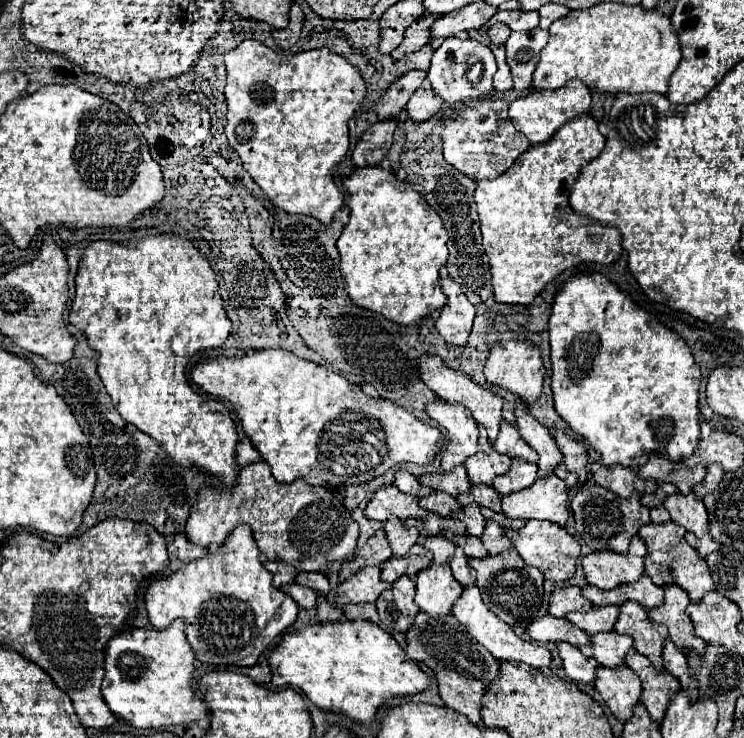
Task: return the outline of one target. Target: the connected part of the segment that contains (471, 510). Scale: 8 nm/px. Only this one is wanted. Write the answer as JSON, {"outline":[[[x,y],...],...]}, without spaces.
{"outline":[[[471,502],[469,506],[463,506],[461,510],[455,512],[455,518],[463,520],[465,526],[467,526],[467,532],[473,534],[473,536],[479,536],[483,532],[483,526],[485,526],[485,518],[481,516],[479,512],[479,504]]]}

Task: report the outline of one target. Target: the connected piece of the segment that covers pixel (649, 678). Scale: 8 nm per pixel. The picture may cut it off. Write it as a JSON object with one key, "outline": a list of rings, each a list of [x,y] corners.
{"outline":[[[633,648],[625,654],[625,664],[631,670],[635,670],[637,676],[641,678],[641,686],[643,686],[641,702],[647,706],[651,718],[655,722],[661,722],[665,714],[665,706],[669,704],[671,696],[679,690],[679,680],[675,680],[675,676],[669,672],[655,670],[653,664]]]}

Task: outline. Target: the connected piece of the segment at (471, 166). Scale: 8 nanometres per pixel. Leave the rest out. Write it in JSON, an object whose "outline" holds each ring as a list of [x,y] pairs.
{"outline":[[[483,98],[471,104],[463,104],[463,108],[455,110],[445,120],[441,132],[445,162],[473,180],[501,176],[517,160],[517,156],[529,148],[527,136],[515,130],[511,124],[507,108],[509,104],[505,100]]]}

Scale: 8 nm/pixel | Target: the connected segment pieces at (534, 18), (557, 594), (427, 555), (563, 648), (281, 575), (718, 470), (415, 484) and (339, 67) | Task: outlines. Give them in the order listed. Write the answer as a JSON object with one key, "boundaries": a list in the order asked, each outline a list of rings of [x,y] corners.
{"boundaries":[[[[513,10],[513,12],[497,12],[487,24],[485,24],[485,28],[489,28],[493,22],[503,22],[503,24],[507,24],[511,30],[519,30],[519,32],[523,32],[523,30],[533,30],[533,28],[537,28],[539,26],[539,16],[537,16],[537,12],[523,12],[523,10]]],[[[565,586],[565,588],[555,588],[549,598],[549,612],[553,616],[565,616],[567,612],[587,612],[591,610],[593,604],[583,598],[581,588],[577,586]]],[[[415,544],[405,556],[391,556],[391,562],[387,562],[381,568],[381,578],[393,584],[403,574],[413,578],[417,572],[421,572],[429,564],[431,564],[431,552],[425,546]]],[[[557,642],[557,648],[559,648],[559,656],[563,660],[563,670],[565,670],[567,678],[573,682],[593,684],[595,672],[599,668],[595,658],[583,656],[575,646],[571,646],[567,642]]],[[[283,560],[267,562],[265,566],[267,566],[267,570],[273,574],[273,584],[275,584],[277,588],[283,588],[283,586],[295,582],[295,574],[297,574],[297,570],[295,570],[293,566],[285,564]]],[[[711,464],[711,466],[707,466],[707,476],[705,476],[705,480],[703,480],[701,484],[697,484],[697,486],[693,488],[693,492],[697,494],[697,498],[703,498],[703,496],[709,494],[711,490],[715,490],[715,486],[721,482],[721,478],[723,478],[723,468],[721,468],[719,464]]],[[[397,470],[395,472],[395,486],[405,492],[405,494],[413,494],[413,496],[419,496],[419,490],[421,490],[421,484],[419,480],[407,472],[407,470]]],[[[243,40],[225,54],[227,64],[227,124],[225,134],[243,162],[243,168],[261,186],[267,198],[287,214],[305,214],[321,222],[331,222],[333,214],[343,206],[343,192],[335,186],[331,170],[349,150],[347,122],[365,100],[365,82],[355,66],[329,48],[300,53],[271,50],[257,40]]]]}

